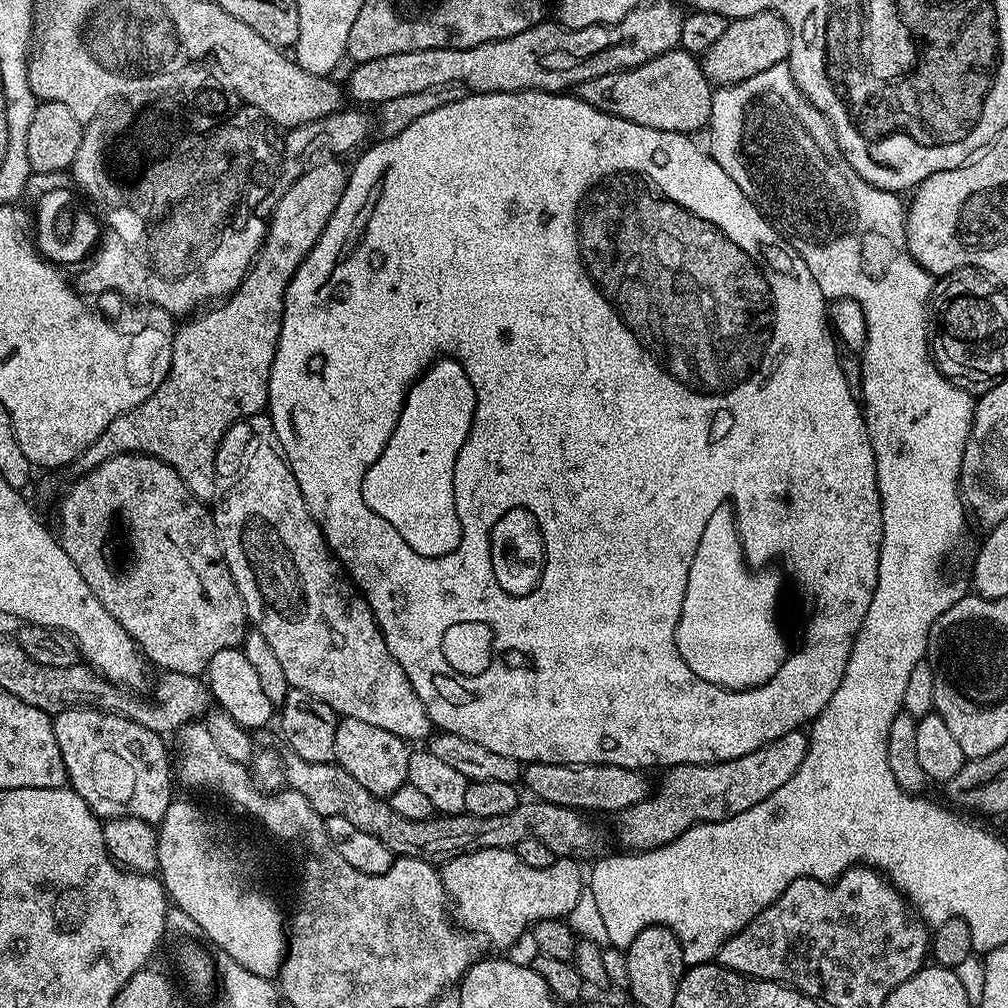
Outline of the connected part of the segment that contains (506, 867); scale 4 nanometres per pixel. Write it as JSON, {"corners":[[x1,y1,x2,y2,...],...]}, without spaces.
{"corners":[[503,848,478,850,455,856,453,860,443,865,442,879,444,893,450,901,450,912,455,923,469,934,475,934,477,937,485,936,496,948,508,948,539,920,559,920,567,917,574,908,580,892,586,888,586,876,585,873,580,873,580,868,581,865,577,861,567,858,557,859,556,863,548,868,526,866,526,862,522,862,522,858,518,858,513,849]]}

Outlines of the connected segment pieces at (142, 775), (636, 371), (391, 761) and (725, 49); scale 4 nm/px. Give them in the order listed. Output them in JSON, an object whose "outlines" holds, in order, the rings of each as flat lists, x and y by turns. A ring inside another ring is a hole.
{"outlines":[[[91,706,67,708,55,713,52,725,62,762,68,771,68,784,90,806,96,816,113,820,119,816,129,816,145,820,153,826,159,825,172,805,174,793,174,768,170,763,170,748,164,745,161,733,142,726,136,720,129,720,119,712,109,712]],[[525,90,525,91,522,91,522,92,478,92,478,93,475,93,475,94,464,94,464,95,468,95,468,96,464,96,464,97,462,97,462,98,461,98,461,100,452,100,452,101,450,101,450,102,449,102,449,104,446,104,446,102,440,102,440,103,439,103,439,104,438,104,438,106,437,106,437,108,436,108,436,109,434,109,434,110,430,110,430,112,429,112,429,113,426,113,426,114,422,114,422,115,421,115,421,117,420,117,420,118,418,118,418,119,417,119,417,120,416,120,416,121,414,121,414,122,410,122,410,124,409,124,409,125,408,125,408,126,406,126,406,128,405,128,405,129,403,129,403,130,401,130,401,132,398,132,398,133,394,133,394,134,392,134,392,135,385,135,385,136,384,136,384,137,383,137,383,138,381,138,381,139,382,139,382,140,380,140,380,141,378,141,378,142,377,142,377,144,372,144,372,145,370,145,370,144,371,144,371,143,369,143,369,144,368,144,368,145,367,145,367,147,365,147,365,148,364,148,364,149,363,149,363,151,364,151,364,150,365,150,365,152,364,152,364,153,362,153,362,154,361,154,361,156,360,156,360,157,358,157,358,158,357,158,357,160,356,160,356,165,354,165,354,166,353,166,353,165,351,165,351,168,350,168,350,171,349,171,349,173,348,173,348,181,347,181,347,182,346,182,346,190,342,190,342,198,338,198,338,206,334,206,334,214,330,214,330,218,329,218,329,219,328,219,328,221,327,221,327,222,326,222,326,230,322,230,322,236,321,236,321,237,320,237,320,238,318,238,318,242,314,242,314,246,313,246,313,247,312,247,312,248,311,248,311,250,309,250,309,252,308,252,308,253,307,253,307,254,306,254,306,258,305,258,305,259,304,259,304,261,303,261,303,262,302,262,302,266,298,266,298,270,297,270,297,271,296,271,296,273,295,273,295,274,294,274,294,278,290,278,290,282,289,282,289,283,288,283,288,288,287,288,287,290,285,290,285,291,284,291,284,309,283,309,283,310,282,310,282,326,281,326,281,327,280,327,280,333,279,333,279,334,278,334,278,346,277,346,277,347,276,347,276,353,275,353,275,354,274,354,274,362,273,362,273,363,272,363,272,365,271,365,271,366,270,366,270,382,269,382,269,383,268,383,268,407,267,407,267,409,266,409,266,412,267,412,267,415,269,415,269,416,271,416,271,417,272,417,272,426,271,426,271,431,272,431,272,432,273,432,273,433,274,433,274,440,275,440,275,443,276,443,276,444,277,444,277,445,278,445,278,448,279,448,279,451,280,451,280,452,281,452,281,453,282,453,282,455,283,455,283,457,284,457,284,459,285,459,285,460,287,460,287,462,288,462,288,465,289,465,289,466,290,466,290,470,291,470,291,471,292,471,292,473,293,473,293,474,294,474,294,478,295,478,295,479,296,479,296,481,297,481,297,482,298,482,298,490,302,490,302,498,303,498,303,499,304,499,304,501,305,501,305,502,306,502,306,506,307,506,307,507,308,507,308,509,309,509,309,510,310,510,310,514,311,514,311,515,312,515,312,517,313,517,313,518,314,518,314,522,318,522,318,526,319,526,319,527,320,527,320,529,321,529,321,530,322,530,322,534,323,534,323,535,324,535,324,540,325,540,325,542,326,542,326,543,327,543,327,544,328,544,328,548,329,548,329,549,330,549,330,551,332,551,332,552,333,552,333,554,334,554,334,555,336,555,336,558,337,558,337,560,339,560,339,561,340,561,340,567,341,567,341,568,343,568,343,569,344,569,344,571,345,571,345,573,346,573,346,575,347,575,347,577,348,577,348,579,349,579,349,580,351,580,351,581,352,581,352,583,353,583,353,585,354,585,354,588,355,588,355,591,356,591,356,592,357,592,357,593,359,593,359,595,361,595,361,596,363,596,363,598,364,598,364,601,366,601,366,602,367,602,367,604,368,604,368,605,369,605,369,606,370,606,370,610,371,610,371,611,372,611,372,613,373,613,373,614,374,614,374,618,375,618,375,619,376,619,376,622,377,622,377,626,378,626,378,627,379,627,379,628,380,628,380,630,381,630,381,634,382,634,382,638,384,638,384,639,385,639,385,642,386,642,386,646,388,646,388,647,389,647,389,652,390,652,390,654,392,654,392,655,393,655,393,657,394,657,394,659,396,659,396,660,397,660,397,662,398,662,398,665,400,665,400,666,402,666,402,670,404,670,404,671,405,671,405,672,406,672,406,678,408,678,408,679,409,679,409,680,410,680,410,686,411,686,411,687,412,687,412,689,413,689,413,690,414,690,414,694,418,694,418,698,420,698,420,699,421,699,421,700,422,700,422,704,423,704,423,705,424,705,424,707,425,707,425,708,426,708,426,714,427,714,427,715,428,715,428,716,429,716,429,718,430,718,430,719,431,719,431,720,432,720,432,723,433,723,433,725,435,725,435,727,436,727,436,728,437,728,437,729,439,729,439,731,442,731,442,732,449,732,449,733,450,733,450,734,458,734,458,735,459,735,459,736,461,736,461,737,462,737,462,738,470,738,470,742,478,742,478,743,480,743,480,745,482,745,482,746,486,746,486,747,488,747,488,748,489,748,489,749,490,749,490,750,495,750,495,752,496,752,496,753,497,753,497,754,506,754,506,758,514,758,514,759,515,759,515,760,518,760,518,761,521,761,521,762,523,762,523,763,524,763,524,764,525,764,525,765,529,765,529,764,609,764,609,765,610,765,610,766,622,766,622,767,623,767,623,768,635,768,635,769,637,769,637,770,649,770,649,769,648,769,648,768,661,768,661,770,667,770,667,769,670,769,670,768,673,768,673,767,674,767,674,766,682,766,682,765,683,765,683,764,717,764,717,763,718,763,718,762,726,762,726,761,727,761,727,760,733,760,733,759,734,759,734,758,742,758,742,754,750,754,750,753,751,753,751,752,753,752,753,751,754,751,754,750,758,750,758,749,759,749,759,748,761,748,761,747,762,747,762,746,766,746,766,745,767,745,767,744,769,744,769,743,770,743,770,742,774,742,774,741,775,741,775,740,777,740,777,739,778,739,778,738,782,738,782,734,790,734,790,733,791,733,791,732,794,732,794,731,797,731,797,730,800,730,800,729,803,729,803,728,804,728,804,727,805,727,805,726,808,726,808,725,811,725,811,723,812,723,812,721,813,721,813,720,815,720,815,719,816,719,816,716,817,716,817,714,818,714,818,713,820,713,820,711,822,711,822,709,824,709,824,707,825,707,825,706,826,706,826,702,830,702,830,698,834,698,834,690,838,690,838,686,839,686,839,685,840,685,840,683,841,683,841,682,842,682,842,674,846,674,846,666,847,666,847,665,848,665,848,659,849,659,849,658,850,658,850,650,851,650,851,649,852,649,852,647,853,647,853,646,854,646,854,638,855,638,855,637,856,637,856,635,857,635,857,634,858,634,858,630,859,630,859,629,860,629,860,627,861,627,861,626,862,626,862,622,863,622,863,621,864,621,864,619,865,619,865,618,866,618,866,610,870,610,870,598,874,598,874,586,875,586,875,585,876,585,876,583,877,583,877,582,878,582,878,558,879,558,879,557,880,557,880,547,881,547,881,546,882,546,882,506,881,506,881,505,880,505,880,491,879,491,879,490,878,490,878,478,877,478,877,477,876,477,876,463,875,463,875,462,874,462,874,450,873,450,873,449,872,449,872,447,871,447,871,446,870,446,870,438,869,438,869,437,868,437,868,427,867,427,867,426,866,426,866,422,865,422,865,421,864,421,864,414,863,414,863,411,862,411,862,404,861,404,861,401,860,401,860,400,859,400,859,399,858,399,858,396,857,396,857,393,856,393,856,392,855,392,855,391,854,391,854,388,853,388,853,385,852,385,852,388,851,388,851,386,850,386,850,385,848,385,848,376,847,376,847,374,846,374,846,373,844,373,844,368,843,368,843,366,842,366,842,365,840,365,840,356,839,356,839,354,838,354,838,353,836,353,836,348,837,348,837,349,838,349,838,344,837,344,837,341,836,341,836,340,835,340,835,339,834,339,834,333,833,333,833,330,832,330,832,328,831,328,831,327,830,327,830,325,829,325,829,305,828,305,828,304,827,304,827,303,826,303,826,301,825,301,825,299,824,299,824,295,823,295,823,294,822,294,822,290,818,290,818,282,814,282,814,274,810,274,810,270,806,270,806,262,804,262,804,261,803,261,803,260,802,260,802,258,801,258,801,257,800,257,800,256,799,256,799,254,798,254,798,253,796,253,796,252,795,252,795,250,794,250,794,249,793,249,793,248,792,248,792,247,791,247,791,245,789,245,789,244,788,244,788,242,787,242,787,241,786,241,786,240,785,240,785,238,784,238,784,236,782,236,782,235,781,235,781,234,780,234,780,232,778,232,778,231,777,231,777,228,776,228,776,227,775,227,775,225,773,225,773,224,772,224,772,222,771,222,771,221,770,221,770,220,768,220,768,219,767,219,767,217,765,217,765,216,764,216,764,215,763,215,763,213,761,213,761,212,760,212,760,211,759,211,759,209,757,209,757,208,756,208,756,206,755,206,755,203,754,203,754,201,752,201,752,200,751,200,751,198,750,198,750,197,747,197,747,196,746,196,746,194,744,194,744,193,743,193,743,192,742,192,742,190,740,190,740,189,739,189,739,188,738,188,738,185,737,185,737,183,736,183,736,182,734,182,734,180,733,180,733,179,732,179,732,178,730,178,730,175,728,175,728,174,726,174,726,172,725,172,725,170,722,170,722,167,721,167,721,166,718,166,718,162,716,162,716,161,715,161,715,158,714,158,714,157,713,157,713,156,712,156,712,155,711,155,711,154,709,154,709,153,708,153,708,152,707,152,707,151,705,151,705,149,704,149,704,148,703,148,703,147,702,147,702,149,700,149,700,148,699,148,699,146,698,146,698,145,696,145,696,144,695,144,695,142,694,142,694,141,692,141,692,140,695,140,695,139,693,139,693,137,692,137,692,136,691,136,691,135,688,135,688,134,685,134,685,133,682,133,682,132,667,132,667,131,666,131,666,130,654,130,654,129,653,129,653,128,651,128,651,127,650,127,650,126,638,126,638,125,637,125,637,124,635,124,635,123,634,123,634,122,630,122,630,121,629,121,629,120,627,120,627,119,626,119,626,118,618,118,618,117,617,117,617,116,611,116,611,115,610,115,610,114,606,114,606,113,605,113,605,112,603,112,603,111,602,111,602,110,598,110,598,109,597,109,597,108,595,108,595,107,594,107,594,106,590,106,590,105,589,105,589,104,588,104,588,103,587,103,587,102,586,102,586,101,584,101,584,100,582,100,582,99,580,99,580,97,579,97,579,96,577,96,577,95,575,95,575,94,561,94,561,93,558,93,558,92,542,92,542,91,539,91,539,90]],[[349,716,338,719,338,735,334,738,336,751,335,763,352,775,360,785,366,786,370,794,381,798,390,798,398,786,408,783,409,741,396,734,390,734,381,727,370,726]],[[777,12,750,14,741,20,732,20,726,26,726,34,702,53,702,67,706,78,713,85,729,85,753,78,762,70,787,61,790,50,790,34,783,18]]]}

